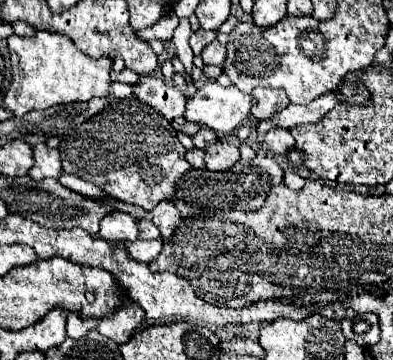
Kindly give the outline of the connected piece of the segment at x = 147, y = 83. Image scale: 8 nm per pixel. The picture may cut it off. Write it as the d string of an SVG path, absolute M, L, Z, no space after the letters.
M142 76L134 88L134 96L156 108L176 130L182 130L186 136L194 136L198 130L202 130L200 124L184 120L186 96L176 86L158 76Z

